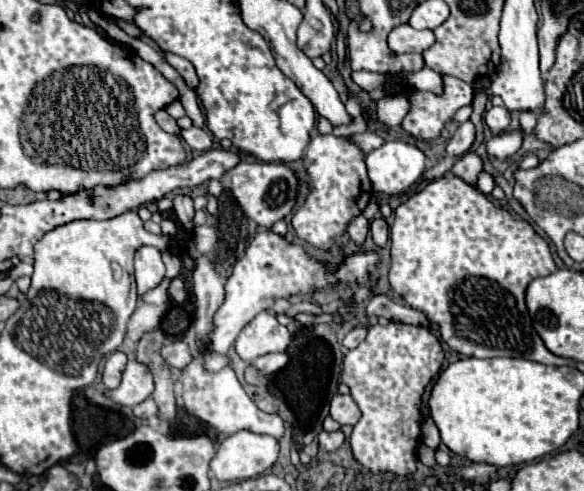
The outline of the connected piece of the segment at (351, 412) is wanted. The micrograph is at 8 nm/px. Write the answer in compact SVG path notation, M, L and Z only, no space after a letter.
M336 394L330 402L330 416L340 426L346 426L346 424L354 426L360 420L360 410L350 394Z

